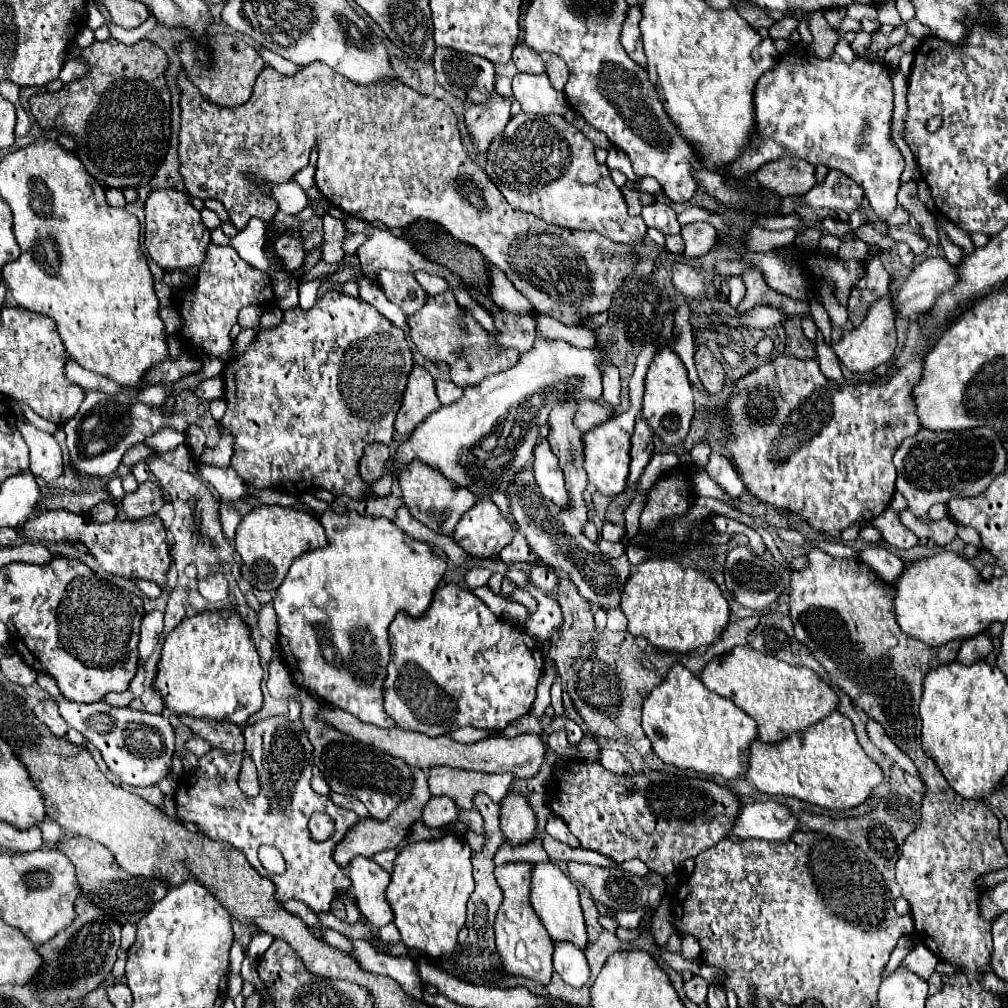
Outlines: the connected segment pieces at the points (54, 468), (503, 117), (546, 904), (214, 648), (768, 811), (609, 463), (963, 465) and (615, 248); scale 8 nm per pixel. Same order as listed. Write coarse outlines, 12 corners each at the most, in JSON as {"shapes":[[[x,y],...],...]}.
{"shapes":[[[29,423],[17,425],[29,447],[31,473],[47,483],[61,477],[55,437]],[[489,95],[467,105],[465,129],[485,153],[511,117],[511,101]],[[535,865],[531,903],[553,941],[587,947],[579,891]],[[237,611],[167,635],[155,687],[177,715],[243,725],[263,669]],[[787,805],[741,807],[731,839],[789,841],[799,819]],[[663,341],[637,357],[633,403],[585,433],[585,471],[599,493],[627,489],[643,379]],[[991,427],[921,429],[897,449],[915,517],[973,497],[1005,469]],[[325,63],[209,103],[179,71],[187,195],[237,229],[309,165],[349,215],[435,221],[565,325],[629,245],[513,209],[453,109]]]}

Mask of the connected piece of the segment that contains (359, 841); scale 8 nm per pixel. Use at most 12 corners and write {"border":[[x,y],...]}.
{"border":[[421,769],[415,789],[389,819],[359,819],[335,849],[347,867],[353,857],[373,857],[407,843],[431,791]]}

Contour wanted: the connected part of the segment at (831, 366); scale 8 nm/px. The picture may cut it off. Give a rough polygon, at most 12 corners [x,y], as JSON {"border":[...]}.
{"border":[[817,329],[817,361],[825,377],[845,383],[839,359]]}

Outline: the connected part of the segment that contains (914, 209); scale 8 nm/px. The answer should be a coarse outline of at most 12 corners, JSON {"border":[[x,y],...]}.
{"border":[[917,183],[899,187],[897,203],[923,225],[929,245],[939,245],[935,219],[917,199]]}

